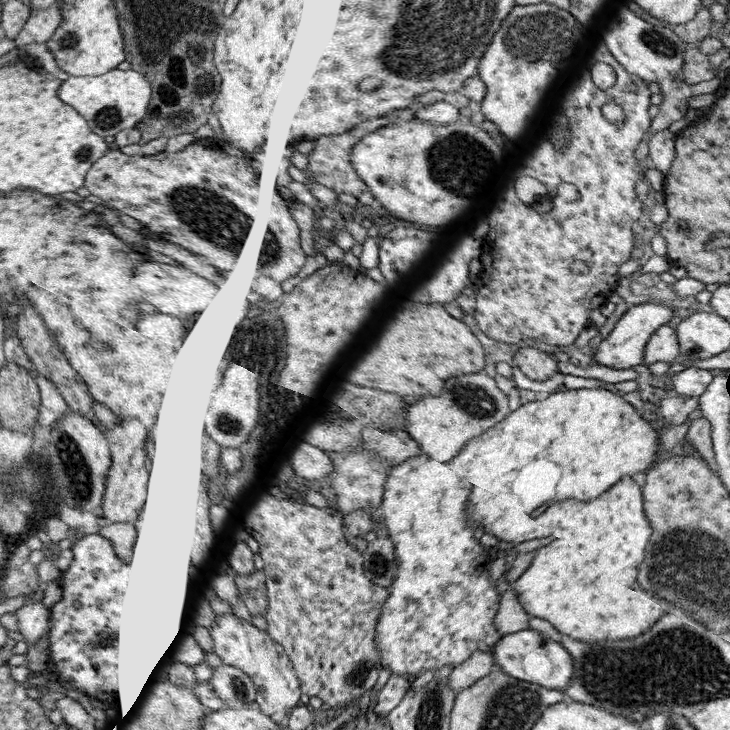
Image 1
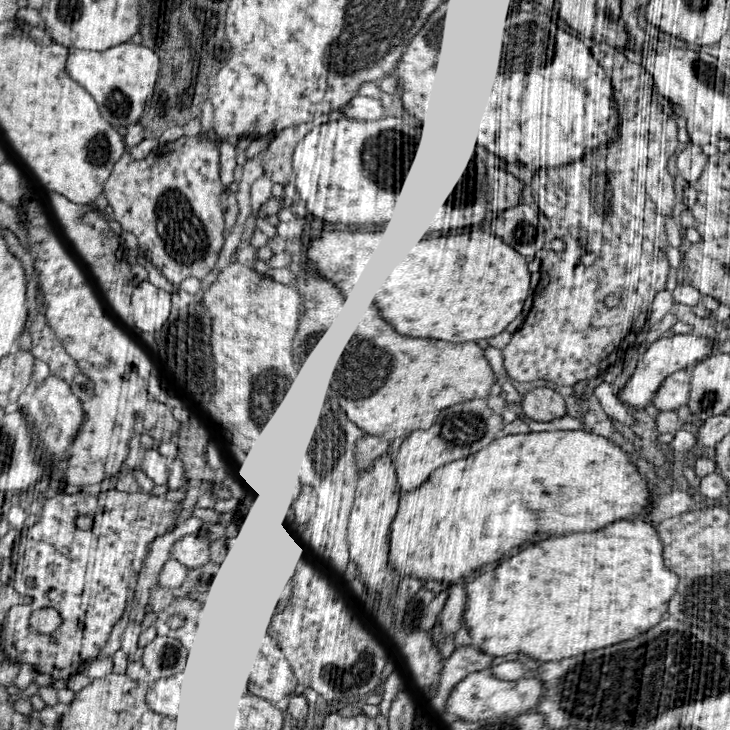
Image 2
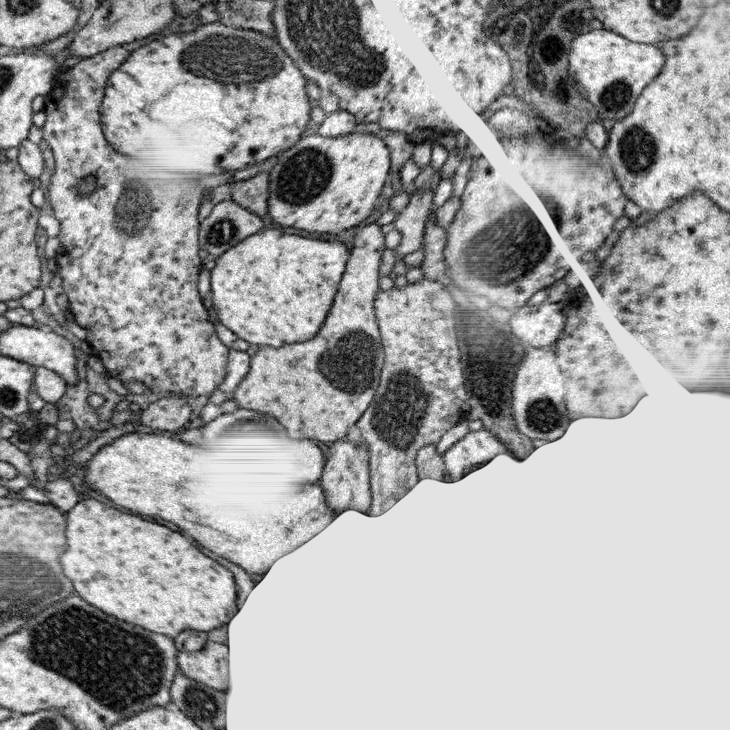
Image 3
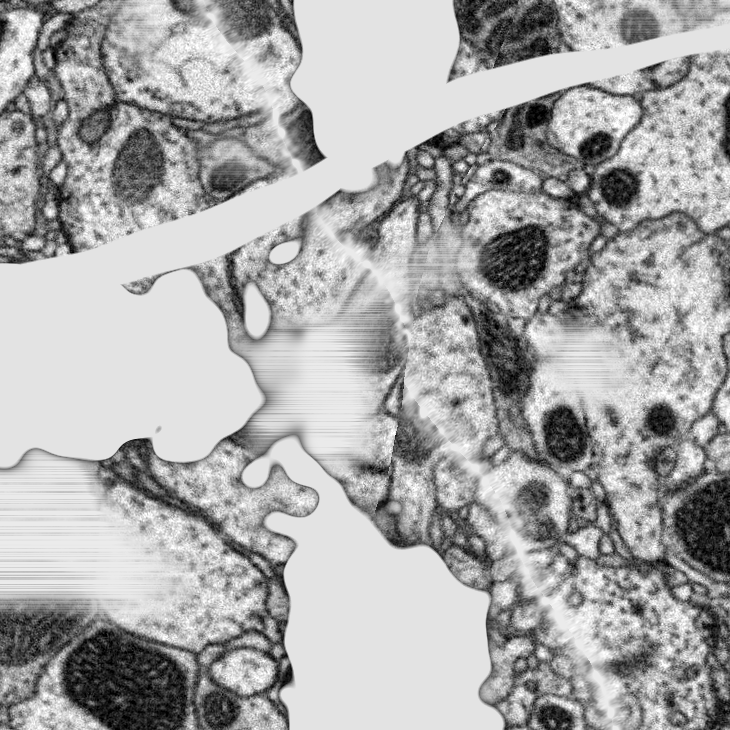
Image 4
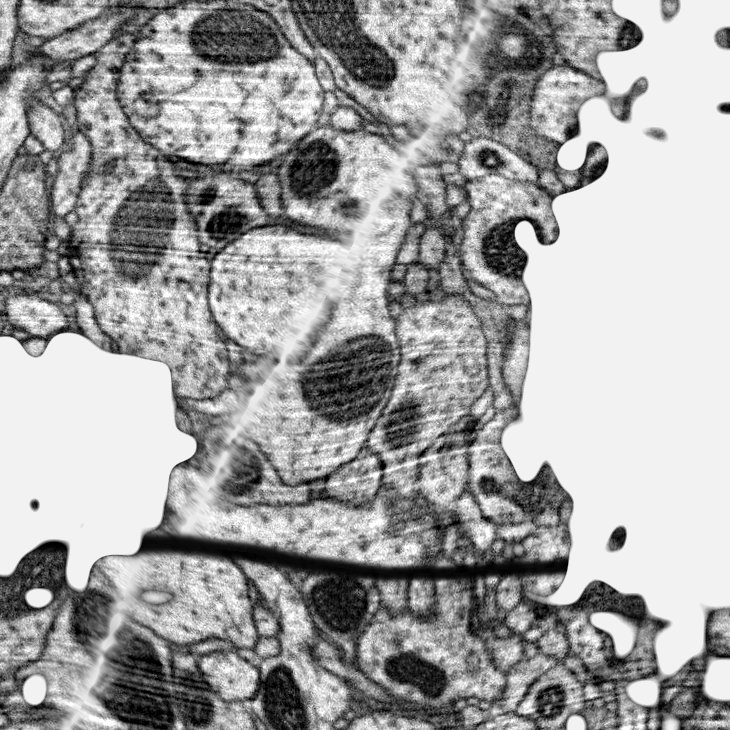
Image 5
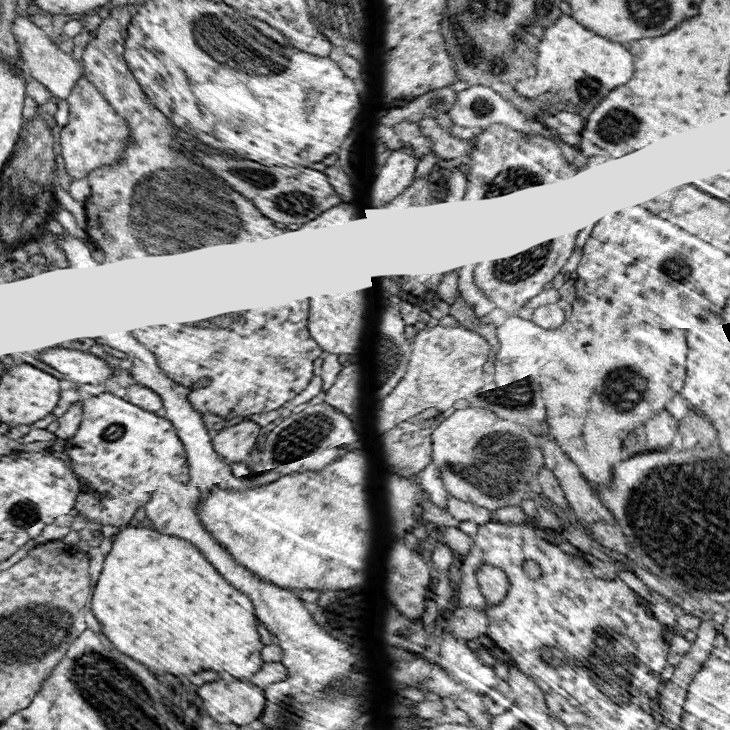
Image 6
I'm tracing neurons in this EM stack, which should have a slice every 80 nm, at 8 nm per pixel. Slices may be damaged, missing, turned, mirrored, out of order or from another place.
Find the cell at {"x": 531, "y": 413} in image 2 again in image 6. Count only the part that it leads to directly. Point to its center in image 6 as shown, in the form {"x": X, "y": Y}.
{"x": 235, "y": 443}

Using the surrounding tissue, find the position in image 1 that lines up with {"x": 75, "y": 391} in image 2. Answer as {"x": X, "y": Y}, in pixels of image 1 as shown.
{"x": 91, "y": 419}

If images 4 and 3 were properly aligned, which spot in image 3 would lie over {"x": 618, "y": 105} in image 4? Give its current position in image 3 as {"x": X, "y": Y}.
{"x": 634, "y": 54}

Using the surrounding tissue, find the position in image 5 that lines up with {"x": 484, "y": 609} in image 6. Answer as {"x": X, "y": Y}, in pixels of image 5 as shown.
{"x": 518, "y": 581}

